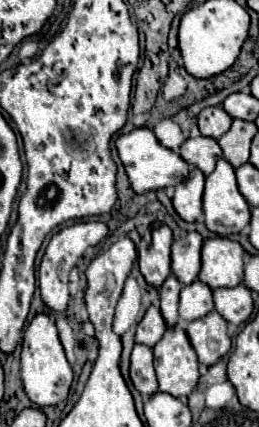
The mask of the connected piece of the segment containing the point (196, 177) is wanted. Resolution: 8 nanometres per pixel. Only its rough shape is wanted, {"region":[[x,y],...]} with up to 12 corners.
{"region":[[190,171],[172,203],[184,221],[202,217],[204,173]]}

